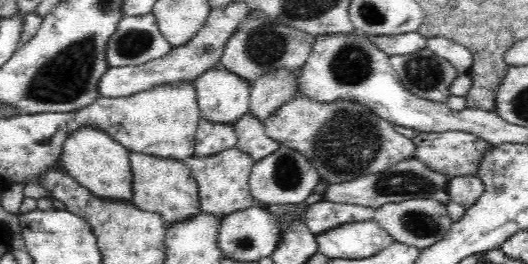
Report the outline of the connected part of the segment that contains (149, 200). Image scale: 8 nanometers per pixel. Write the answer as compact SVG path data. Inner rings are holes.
M131 153L132 199L138 209L159 213L165 221L165 227L186 217L194 217L201 211L199 202L199 187L197 181L186 168L185 162L158 158L148 153Z

